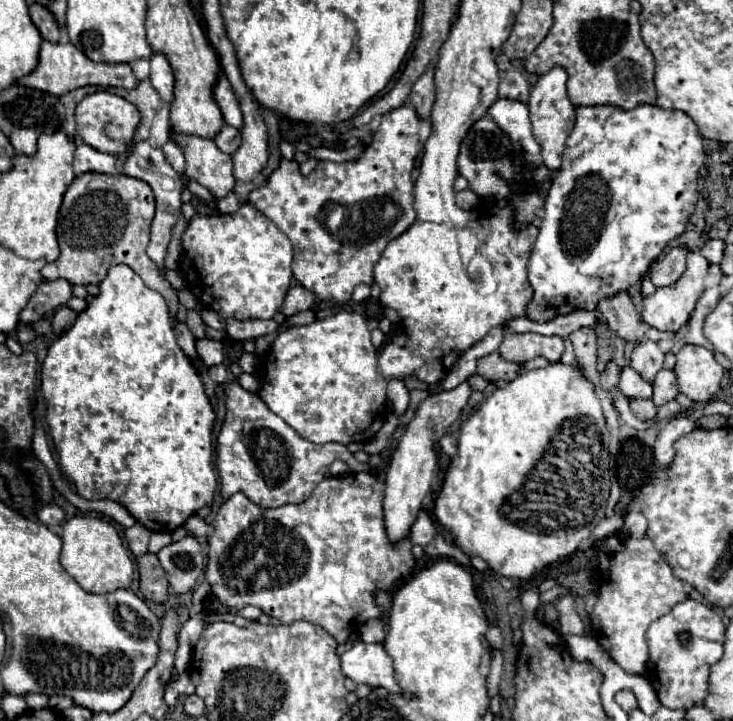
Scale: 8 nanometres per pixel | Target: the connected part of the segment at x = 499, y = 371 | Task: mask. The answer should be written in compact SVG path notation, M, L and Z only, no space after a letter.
M494 352L478 362L478 372L480 372L480 376L484 376L490 382L496 382L496 380L510 382L522 372L522 366L518 366L514 362L506 362L498 352Z

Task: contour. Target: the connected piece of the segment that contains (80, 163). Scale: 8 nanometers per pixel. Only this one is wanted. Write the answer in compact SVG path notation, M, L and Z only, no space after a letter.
M78 144L74 152L74 172L76 176L86 172L100 172L100 174L118 174L116 172L116 156L98 152L88 144Z

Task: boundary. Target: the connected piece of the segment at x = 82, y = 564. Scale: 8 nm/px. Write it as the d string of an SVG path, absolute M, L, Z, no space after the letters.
M74 516L64 524L60 562L64 570L90 594L106 594L118 588L130 588L134 576L132 558L128 550L124 550L116 528L102 518Z

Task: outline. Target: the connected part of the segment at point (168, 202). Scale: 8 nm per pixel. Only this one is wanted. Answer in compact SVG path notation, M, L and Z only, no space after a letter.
M140 142L132 148L126 164L124 164L124 172L128 176L134 176L134 178L140 178L144 182L150 184L150 188L154 190L154 196L156 196L156 216L152 220L152 230L150 230L150 244L148 244L148 256L162 268L164 264L164 254L166 254L166 248L170 244L170 238L172 238L172 228L176 226L176 220L180 216L180 208L182 208L182 200L180 200L180 194L182 194L182 178L180 174L166 162L164 154L160 148L152 148L148 142Z

